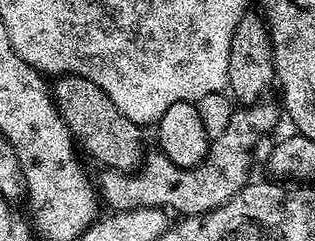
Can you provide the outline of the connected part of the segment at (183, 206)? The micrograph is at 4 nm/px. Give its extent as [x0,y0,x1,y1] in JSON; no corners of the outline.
[96,103,279,218]

